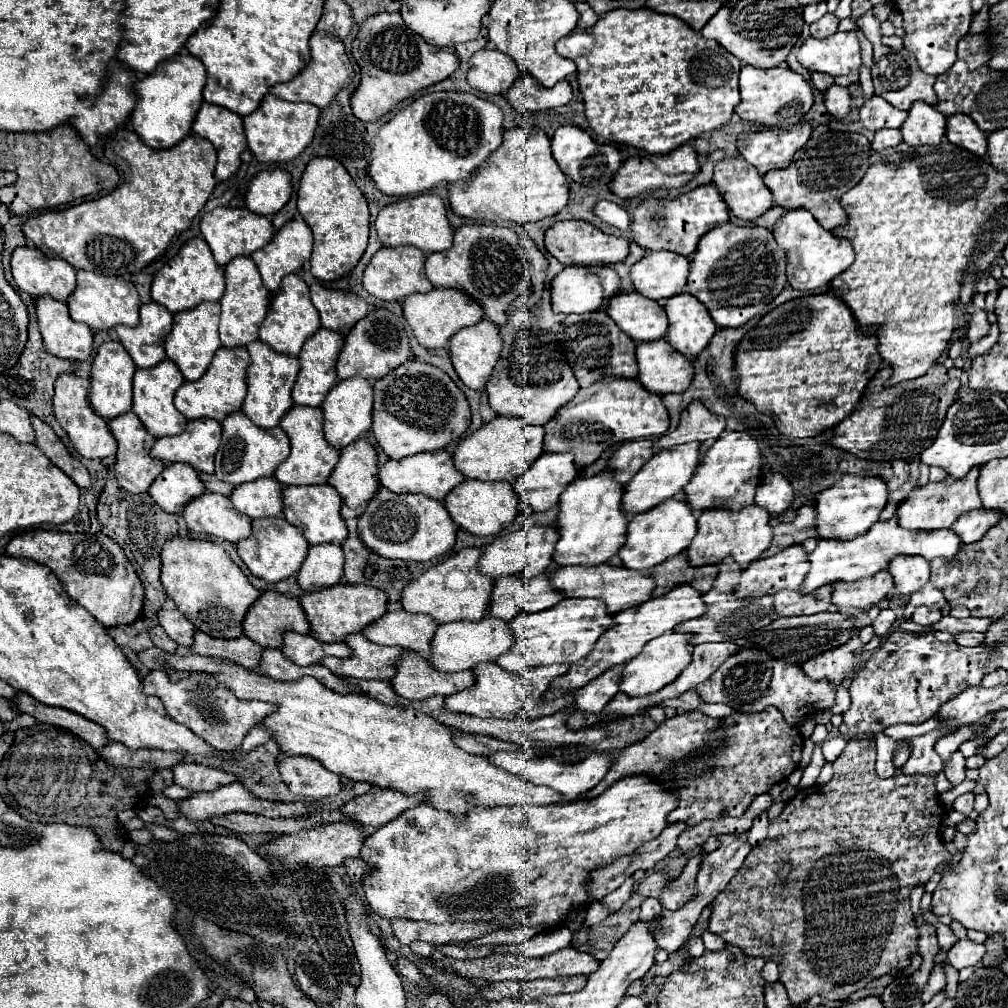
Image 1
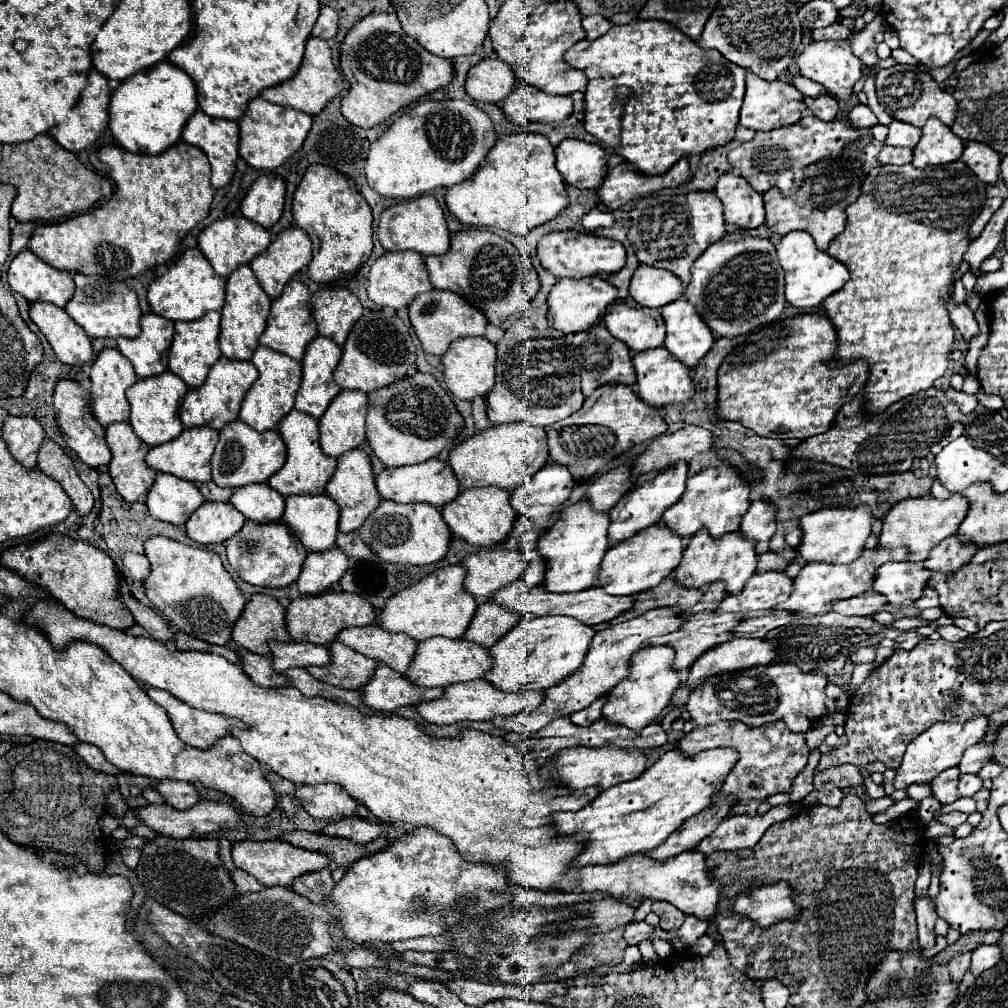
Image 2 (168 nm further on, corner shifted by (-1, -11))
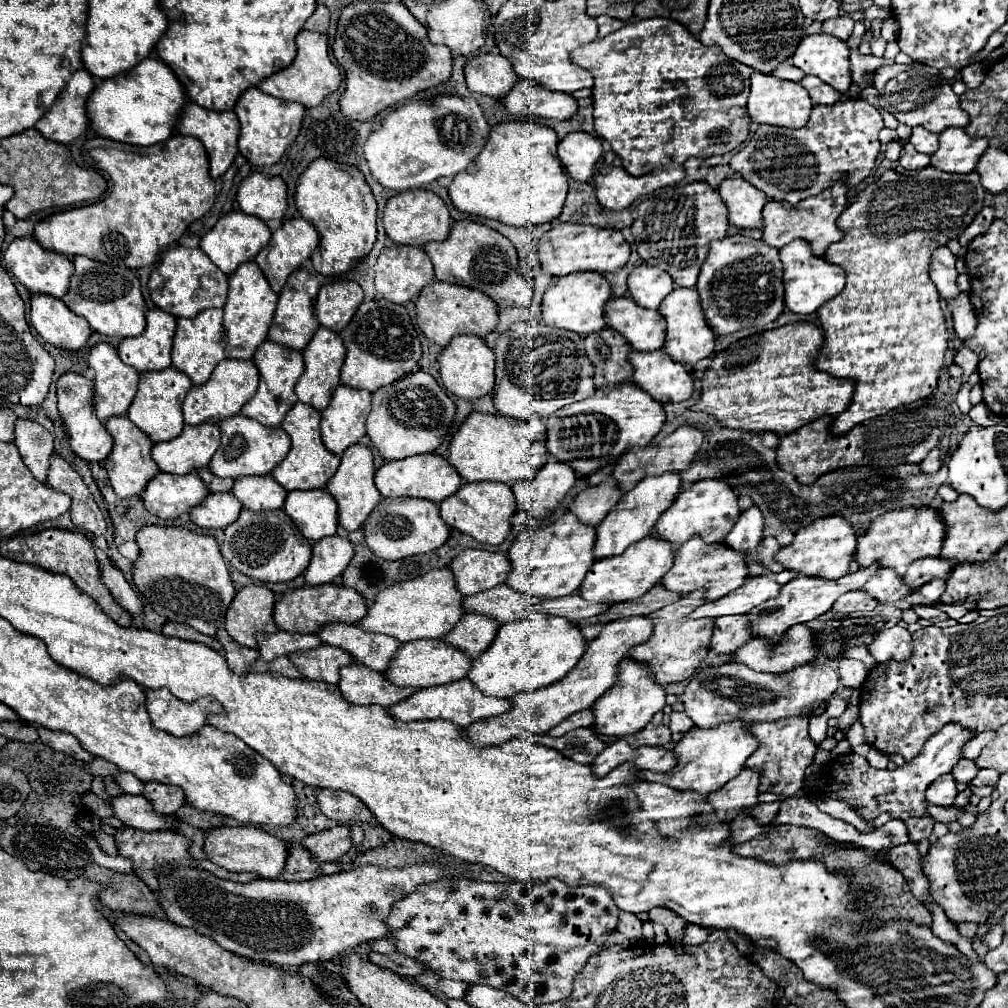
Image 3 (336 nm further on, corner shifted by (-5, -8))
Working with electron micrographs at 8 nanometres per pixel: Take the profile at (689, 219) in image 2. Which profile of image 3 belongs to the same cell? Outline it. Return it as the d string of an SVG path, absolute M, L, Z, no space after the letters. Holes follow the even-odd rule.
M703 181L689 183L685 187L669 187L657 195L645 199L635 213L631 233L639 257L671 275L677 287L695 287L699 269L709 253L713 239L727 235L727 209L719 193Z

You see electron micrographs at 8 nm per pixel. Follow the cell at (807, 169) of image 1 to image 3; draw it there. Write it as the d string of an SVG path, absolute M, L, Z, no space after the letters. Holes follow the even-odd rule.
M835 183L833 187L821 191L815 197L801 201L795 207L789 207L789 205L779 203L779 201L769 201L763 209L763 229L761 229L763 237L761 239L775 249L785 247L793 239L803 239L811 245L811 251L815 257L823 257L827 247L831 243L841 241L841 237L843 237L843 233L837 229L835 221L843 213L845 205L847 205L847 187L841 183Z

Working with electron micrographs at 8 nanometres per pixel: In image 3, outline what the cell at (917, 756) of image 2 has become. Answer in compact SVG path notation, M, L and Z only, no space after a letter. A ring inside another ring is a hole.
M945 725L939 733L935 733L927 743L923 753L919 753L913 761L907 761L905 765L897 767L895 771L889 769L873 769L867 759L855 753L847 753L843 759L829 761L821 773L817 775L815 783L811 785L811 791L833 795L841 801L845 801L849 807L857 809L857 815L865 821L873 821L879 813L889 813L891 819L901 819L907 825L909 839L921 841L933 833L935 821L927 813L925 805L925 789L941 775L951 773L951 769L961 759L961 747L973 737L967 729L961 729L961 725Z

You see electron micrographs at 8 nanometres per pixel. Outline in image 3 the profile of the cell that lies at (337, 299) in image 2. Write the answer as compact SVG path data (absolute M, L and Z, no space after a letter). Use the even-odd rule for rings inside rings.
M335 281L327 283L319 289L317 303L315 303L315 313L317 321L339 333L345 329L353 313L363 301L363 289L355 281Z

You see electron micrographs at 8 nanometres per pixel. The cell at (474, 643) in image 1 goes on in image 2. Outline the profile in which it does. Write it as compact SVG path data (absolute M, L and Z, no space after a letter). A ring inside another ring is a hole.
M429 638L425 642L419 642L417 652L413 656L413 662L409 666L409 670L405 672L405 676L409 676L409 680L417 682L419 686L449 686L455 682L469 682L469 680L477 680L483 678L493 666L493 660L489 658L489 650L481 644L471 644L463 638L453 640L453 638Z

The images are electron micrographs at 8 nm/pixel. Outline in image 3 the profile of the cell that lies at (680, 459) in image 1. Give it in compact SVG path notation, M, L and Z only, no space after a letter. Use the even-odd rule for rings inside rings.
M663 473L659 477L645 477L639 481L637 487L633 487L629 493L621 497L621 501L607 513L605 521L597 525L597 541L593 547L595 561L607 559L613 555L621 555L629 545L645 539L651 535L657 519L663 511L669 509L669 505L675 501L675 495L679 493L681 475L679 473Z

